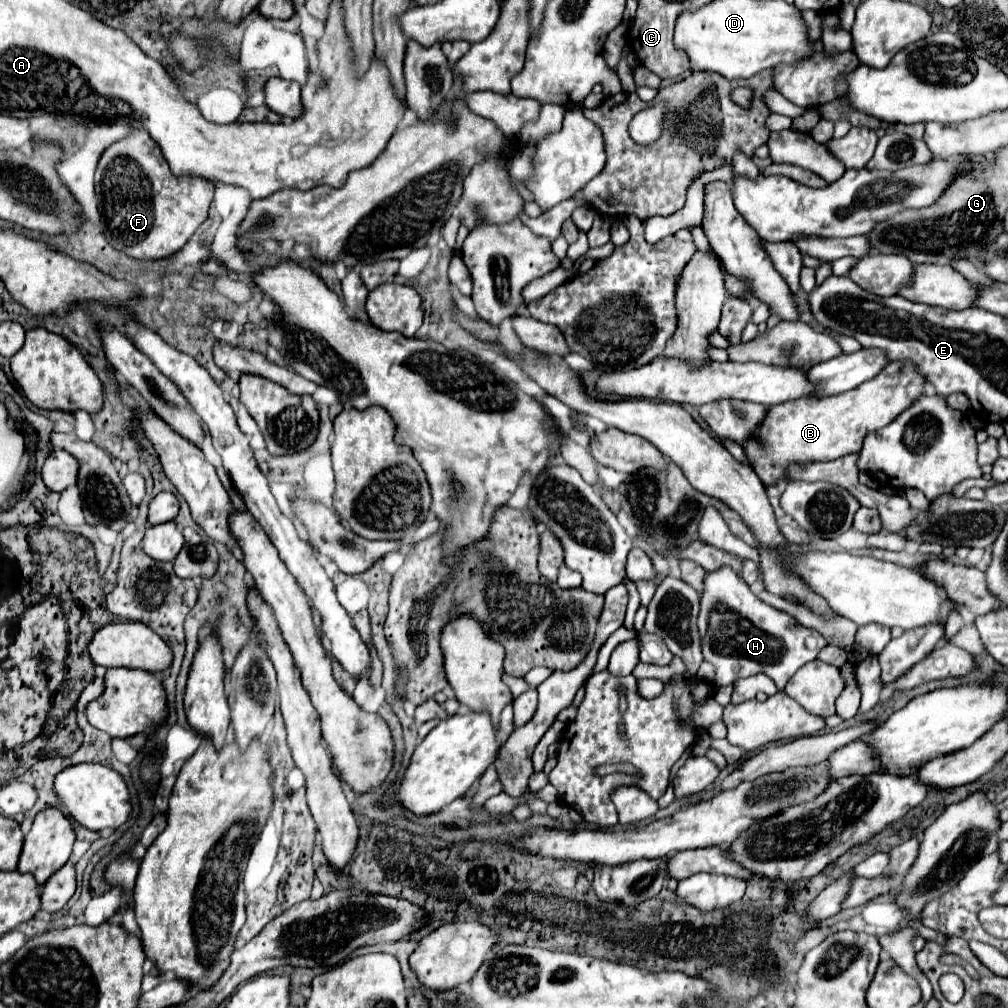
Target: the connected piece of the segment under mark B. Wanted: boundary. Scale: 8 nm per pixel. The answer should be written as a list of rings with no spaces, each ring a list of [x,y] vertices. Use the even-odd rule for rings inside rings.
[[[909,360],[889,362],[879,376],[859,384],[853,390],[833,394],[833,396],[807,396],[777,404],[769,408],[765,422],[761,424],[757,440],[743,444],[753,470],[765,482],[765,486],[775,484],[785,476],[785,470],[793,462],[813,462],[813,460],[835,460],[847,454],[859,452],[867,432],[879,430],[891,424],[901,412],[913,406],[913,402],[923,396],[927,378]]]

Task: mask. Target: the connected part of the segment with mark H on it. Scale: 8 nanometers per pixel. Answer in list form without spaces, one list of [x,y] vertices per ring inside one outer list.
[[[721,566],[705,574],[703,580],[703,592],[701,592],[701,610],[697,616],[697,626],[699,626],[699,636],[701,636],[701,650],[703,650],[703,660],[715,666],[715,684],[717,686],[729,686],[737,678],[743,676],[753,676],[757,672],[765,672],[779,688],[779,692],[785,690],[785,684],[789,678],[807,662],[815,660],[819,650],[827,646],[827,638],[803,624],[799,624],[795,618],[791,618],[787,612],[779,612],[773,606],[765,604],[759,600],[749,584],[731,568],[731,566]]]

